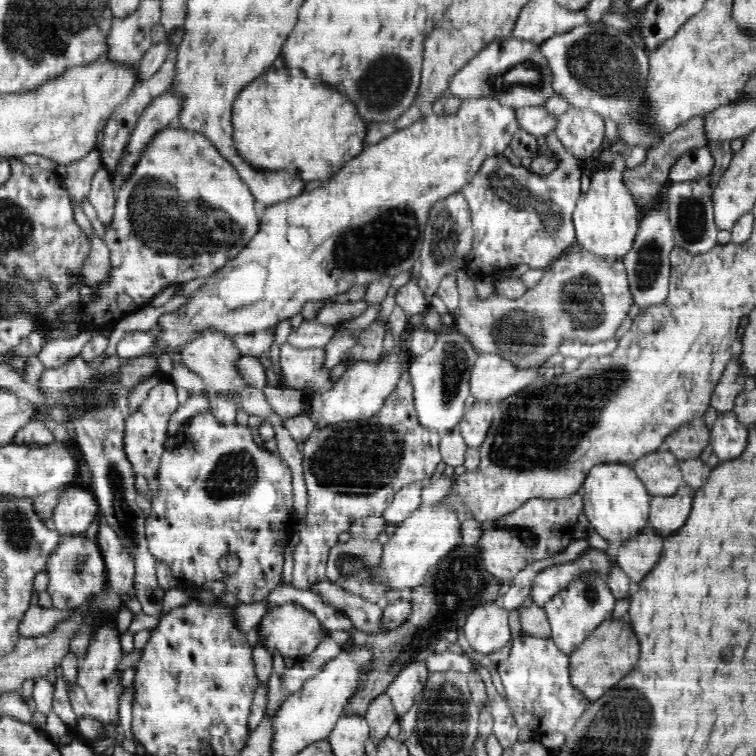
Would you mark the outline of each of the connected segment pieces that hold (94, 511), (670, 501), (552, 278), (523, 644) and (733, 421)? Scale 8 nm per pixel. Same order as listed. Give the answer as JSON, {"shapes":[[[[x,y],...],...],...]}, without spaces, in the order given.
{"shapes":[[[[68,485],[54,507],[51,524],[62,536],[80,535],[99,517],[101,515],[93,493]]],[[[684,484],[672,496],[651,497],[648,524],[663,536],[673,534],[690,516],[694,494],[695,489]]],[[[586,250],[573,253],[567,251],[554,260],[544,270],[540,282],[526,287],[526,293],[518,299],[508,299],[498,294],[482,296],[482,292],[475,288],[475,279],[475,274],[467,266],[466,270],[455,271],[458,303],[454,314],[454,330],[462,333],[477,352],[501,356],[523,369],[550,364],[550,360],[554,360],[554,356],[566,348],[566,344],[561,343],[564,339],[596,344],[613,338],[630,306],[634,304],[623,261],[603,258]]],[[[523,633],[518,638],[514,638],[509,655],[499,662],[498,672],[500,672],[504,688],[506,688],[508,707],[520,728],[530,726],[532,730],[538,728],[540,732],[564,732],[567,734],[590,706],[590,698],[586,697],[586,694],[572,683],[569,654],[558,649],[552,638],[532,637]]],[[[732,413],[719,415],[710,430],[710,442],[718,460],[728,461],[738,458],[748,444],[748,426],[740,422]]]]}

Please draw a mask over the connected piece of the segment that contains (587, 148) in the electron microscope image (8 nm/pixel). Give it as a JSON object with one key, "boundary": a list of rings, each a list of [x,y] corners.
{"boundary":[[[570,106],[558,120],[555,132],[564,148],[576,159],[589,159],[602,148],[604,119],[589,108]]]}

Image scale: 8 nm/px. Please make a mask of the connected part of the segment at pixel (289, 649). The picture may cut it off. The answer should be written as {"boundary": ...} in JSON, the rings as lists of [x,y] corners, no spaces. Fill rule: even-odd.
{"boundary":[[[288,602],[279,607],[269,607],[266,614],[255,628],[255,636],[258,642],[270,651],[270,655],[278,654],[284,657],[289,664],[304,661],[306,656],[311,656],[314,649],[324,641],[324,625],[316,618],[316,615],[306,607],[295,602]]]}

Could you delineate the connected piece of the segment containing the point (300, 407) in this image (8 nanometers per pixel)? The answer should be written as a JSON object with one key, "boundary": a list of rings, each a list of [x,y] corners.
{"boundary":[[[268,384],[262,390],[270,407],[282,418],[291,418],[304,413],[308,396],[300,390],[282,389]]]}

